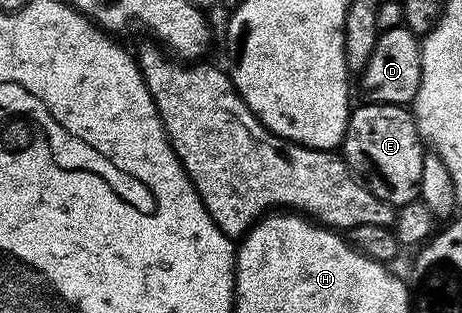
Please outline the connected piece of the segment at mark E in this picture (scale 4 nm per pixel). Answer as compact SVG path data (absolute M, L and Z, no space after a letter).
M359 102L350 112L346 135L342 138L340 154L346 166L380 201L391 203L395 209L418 199L420 165L424 154L422 135L414 120L414 112L401 103Z

